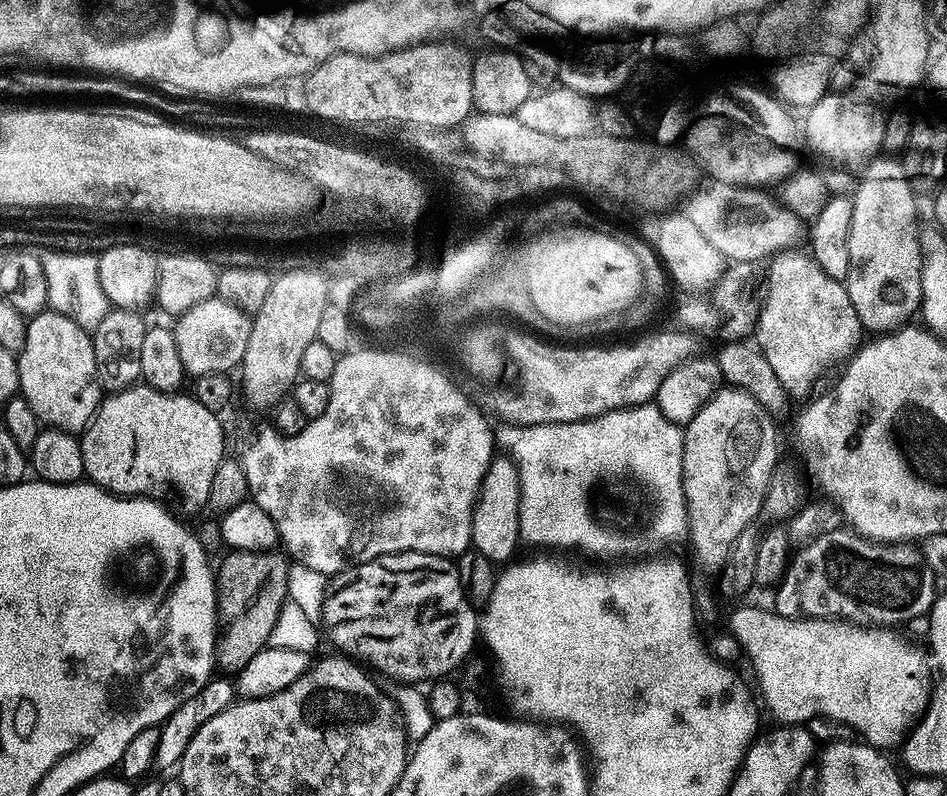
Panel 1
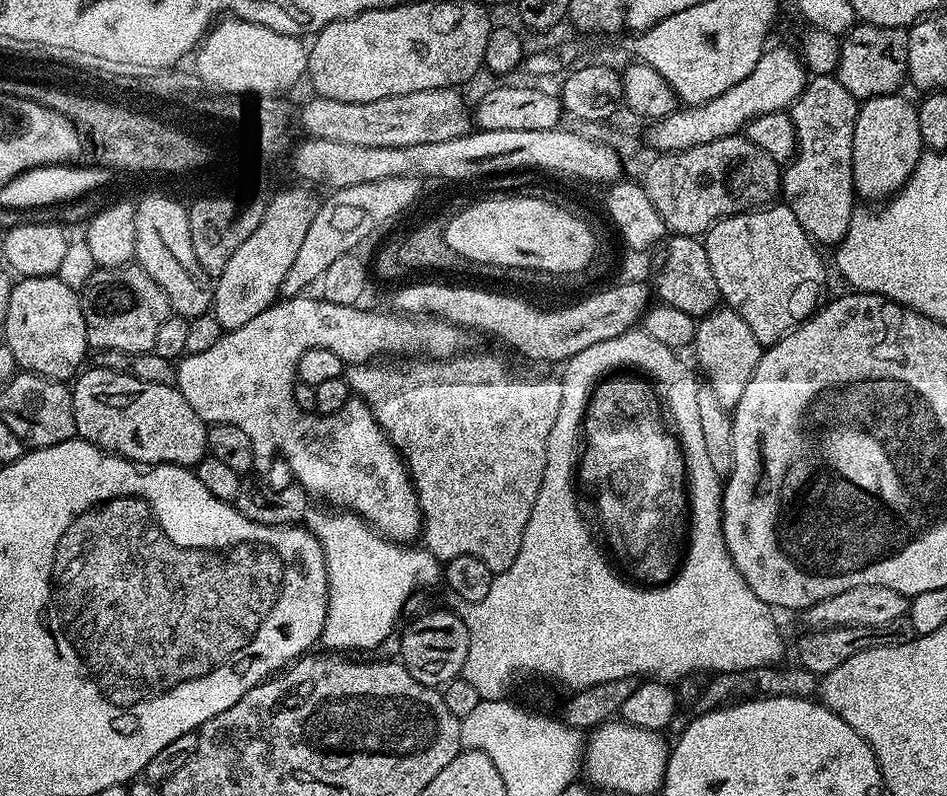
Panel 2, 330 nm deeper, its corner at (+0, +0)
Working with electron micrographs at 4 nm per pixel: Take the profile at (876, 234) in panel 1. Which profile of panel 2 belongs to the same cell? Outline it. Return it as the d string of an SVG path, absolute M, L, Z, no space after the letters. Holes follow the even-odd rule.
M901 94L890 96L872 96L857 107L854 122L854 150L852 151L852 184L856 188L857 197L868 202L884 202L900 191L910 174L916 169L921 158L924 143L922 134L918 134L918 114L916 104L908 101Z

